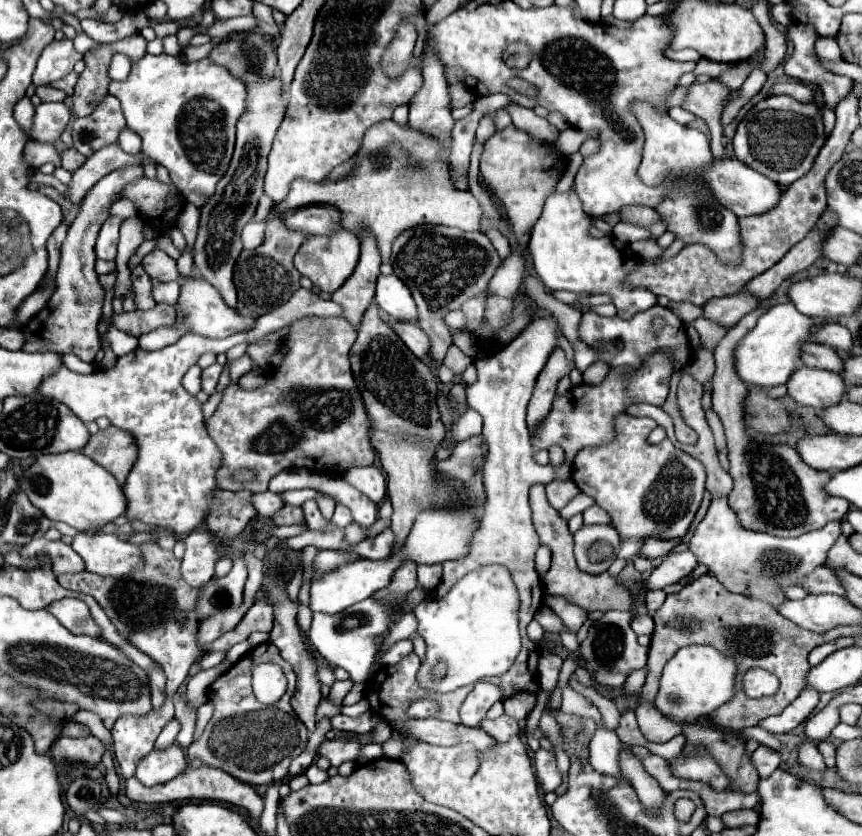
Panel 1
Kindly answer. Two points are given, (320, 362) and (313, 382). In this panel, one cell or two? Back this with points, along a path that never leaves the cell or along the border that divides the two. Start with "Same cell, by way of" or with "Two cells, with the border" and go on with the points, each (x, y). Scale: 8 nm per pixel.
Same cell, by way of (329, 375)

